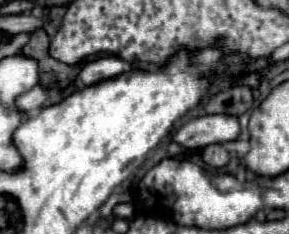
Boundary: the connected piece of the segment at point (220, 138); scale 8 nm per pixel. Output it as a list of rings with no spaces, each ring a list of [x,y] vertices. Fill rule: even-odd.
[[[203,115],[177,129],[173,139],[185,149],[203,149],[213,143],[235,141],[241,133],[235,115]]]

